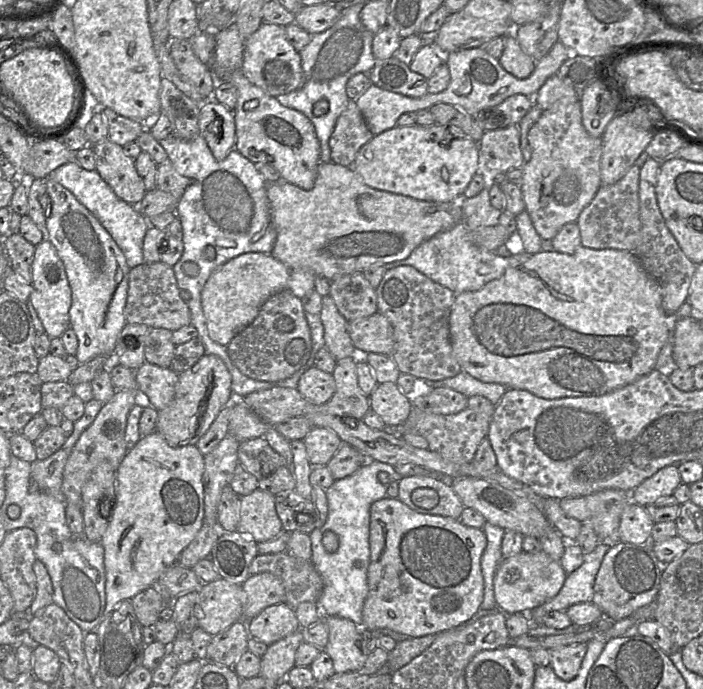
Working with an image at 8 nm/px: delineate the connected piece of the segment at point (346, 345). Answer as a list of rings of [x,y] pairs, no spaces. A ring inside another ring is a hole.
[[[330,295],[322,297],[320,318],[324,329],[325,346],[336,361],[347,357],[355,359],[356,348],[349,334],[349,322],[339,312]]]

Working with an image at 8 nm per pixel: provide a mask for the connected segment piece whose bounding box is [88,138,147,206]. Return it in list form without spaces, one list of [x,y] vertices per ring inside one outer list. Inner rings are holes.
[[[109,138],[88,145],[93,146],[96,170],[102,179],[121,200],[138,206],[147,191],[137,173],[135,160],[123,152],[122,146]]]

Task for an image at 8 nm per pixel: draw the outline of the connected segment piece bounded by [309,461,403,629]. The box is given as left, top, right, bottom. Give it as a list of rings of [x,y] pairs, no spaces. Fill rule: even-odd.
[[[373,461],[361,466],[355,473],[340,479],[327,489],[328,517],[321,528],[314,529],[311,539],[311,561],[323,580],[323,593],[318,605],[324,616],[336,616],[353,621],[362,626],[362,610],[368,593],[367,571],[370,563],[370,507],[387,497],[388,486],[378,481],[379,472],[387,472],[393,482],[403,478],[392,465]],[[332,531],[339,538],[339,548],[335,553],[328,553],[322,544],[323,532]]]

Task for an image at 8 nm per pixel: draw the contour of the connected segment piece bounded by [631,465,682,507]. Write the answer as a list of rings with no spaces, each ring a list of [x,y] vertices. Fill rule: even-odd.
[[[668,465],[638,485],[631,492],[631,501],[646,507],[660,498],[673,495],[681,483],[678,465]]]

